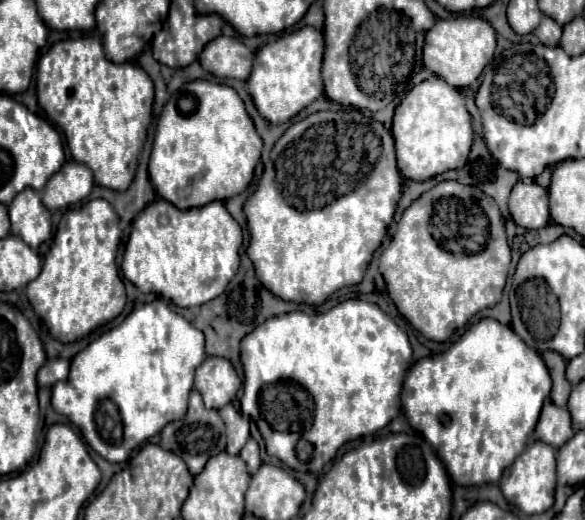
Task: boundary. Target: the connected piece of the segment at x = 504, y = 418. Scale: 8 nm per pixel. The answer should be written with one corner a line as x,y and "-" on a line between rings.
480,319
444,353
416,361
402,388
408,423
436,449
456,485
498,483
502,471
524,451
542,403
550,393
542,357
496,319

